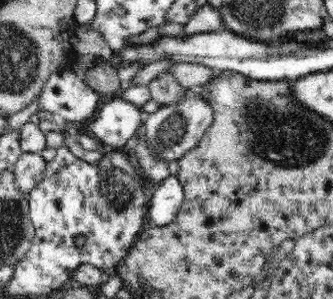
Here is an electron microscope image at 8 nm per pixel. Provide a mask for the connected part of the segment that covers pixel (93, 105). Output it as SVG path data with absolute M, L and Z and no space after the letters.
M73 71L57 72L38 96L38 109L52 113L59 121L87 122L97 114L99 97Z

